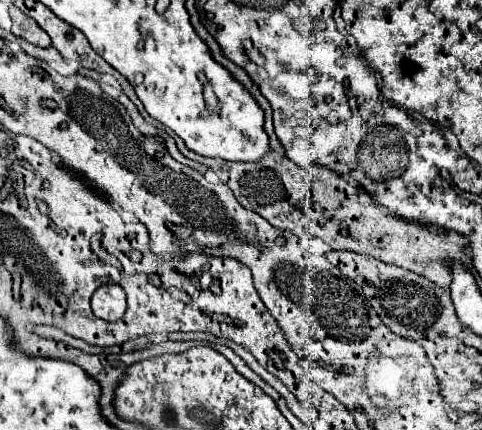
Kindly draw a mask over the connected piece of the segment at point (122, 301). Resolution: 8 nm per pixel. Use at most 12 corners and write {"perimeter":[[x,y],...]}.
{"perimeter":[[106,283],[92,295],[96,317],[116,323],[126,313],[126,293]]}

